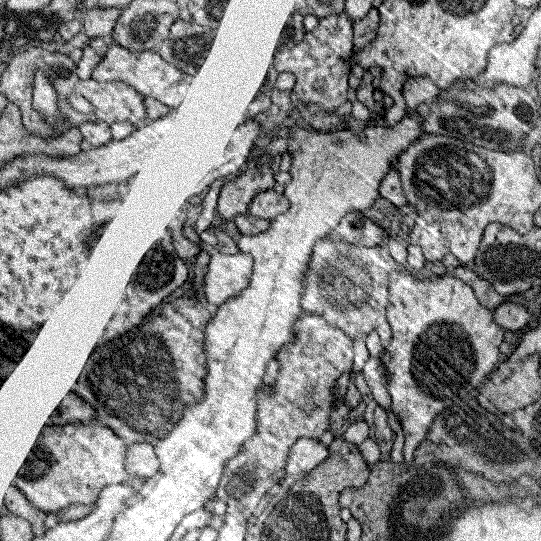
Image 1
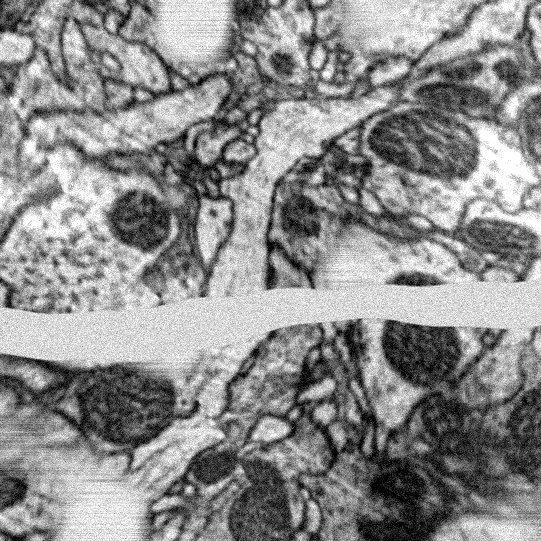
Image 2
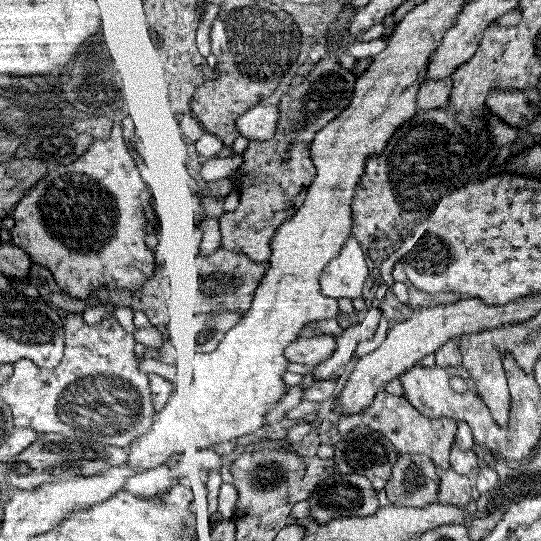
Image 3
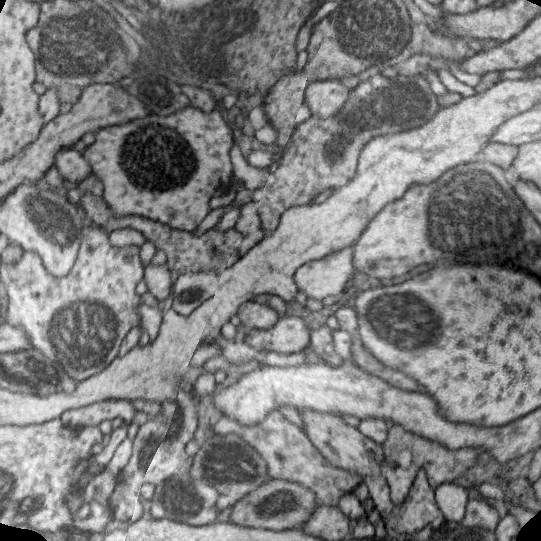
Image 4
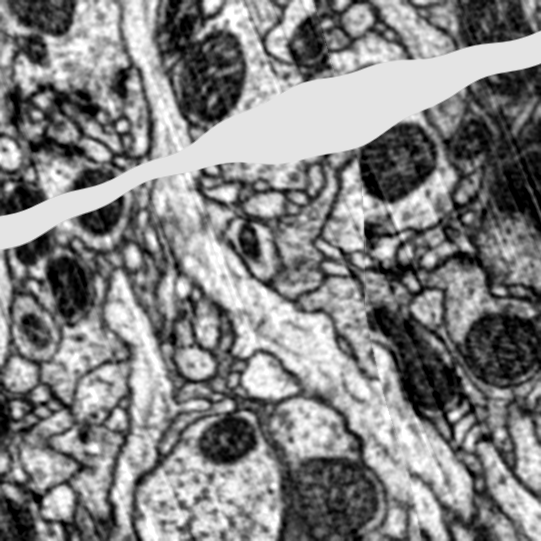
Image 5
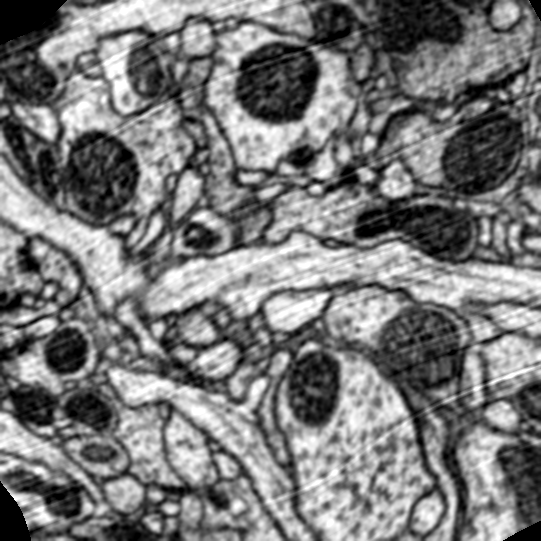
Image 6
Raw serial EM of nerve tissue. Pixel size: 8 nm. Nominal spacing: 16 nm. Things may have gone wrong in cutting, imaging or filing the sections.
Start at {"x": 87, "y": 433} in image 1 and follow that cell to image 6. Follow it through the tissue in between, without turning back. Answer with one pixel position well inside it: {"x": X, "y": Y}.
{"x": 536, "y": 375}

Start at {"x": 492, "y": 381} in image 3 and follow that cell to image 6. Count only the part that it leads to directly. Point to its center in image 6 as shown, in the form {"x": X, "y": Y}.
{"x": 238, "y": 504}

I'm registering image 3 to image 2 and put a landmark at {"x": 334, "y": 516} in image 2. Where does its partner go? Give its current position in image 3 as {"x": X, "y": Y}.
{"x": 186, "y": 46}

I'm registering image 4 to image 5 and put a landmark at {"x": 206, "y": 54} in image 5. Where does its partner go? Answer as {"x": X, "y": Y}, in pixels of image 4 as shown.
{"x": 65, "y": 346}

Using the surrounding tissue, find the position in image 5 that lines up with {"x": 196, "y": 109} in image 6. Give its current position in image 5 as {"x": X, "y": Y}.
{"x": 333, "y": 169}

